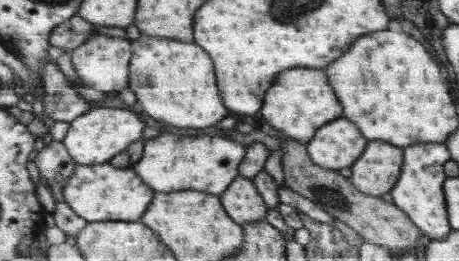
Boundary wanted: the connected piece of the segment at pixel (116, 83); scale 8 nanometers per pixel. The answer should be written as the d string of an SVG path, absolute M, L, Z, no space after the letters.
M111 34L94 35L87 43L73 51L74 65L84 85L103 93L122 92L131 87L132 59L134 56L135 47L130 38L113 37Z

